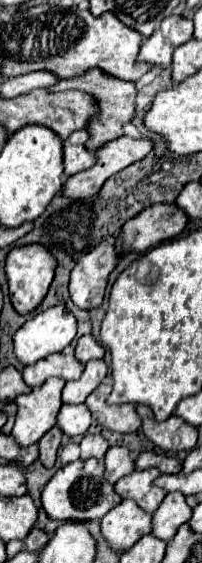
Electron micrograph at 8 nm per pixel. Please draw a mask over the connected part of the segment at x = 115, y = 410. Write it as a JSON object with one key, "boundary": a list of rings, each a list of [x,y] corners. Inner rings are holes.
{"boundary":[[[102,383],[98,389],[90,393],[86,399],[88,409],[96,417],[98,425],[116,431],[116,433],[134,433],[140,427],[140,415],[132,403],[126,405],[110,405],[106,399],[110,395],[110,385]]]}

